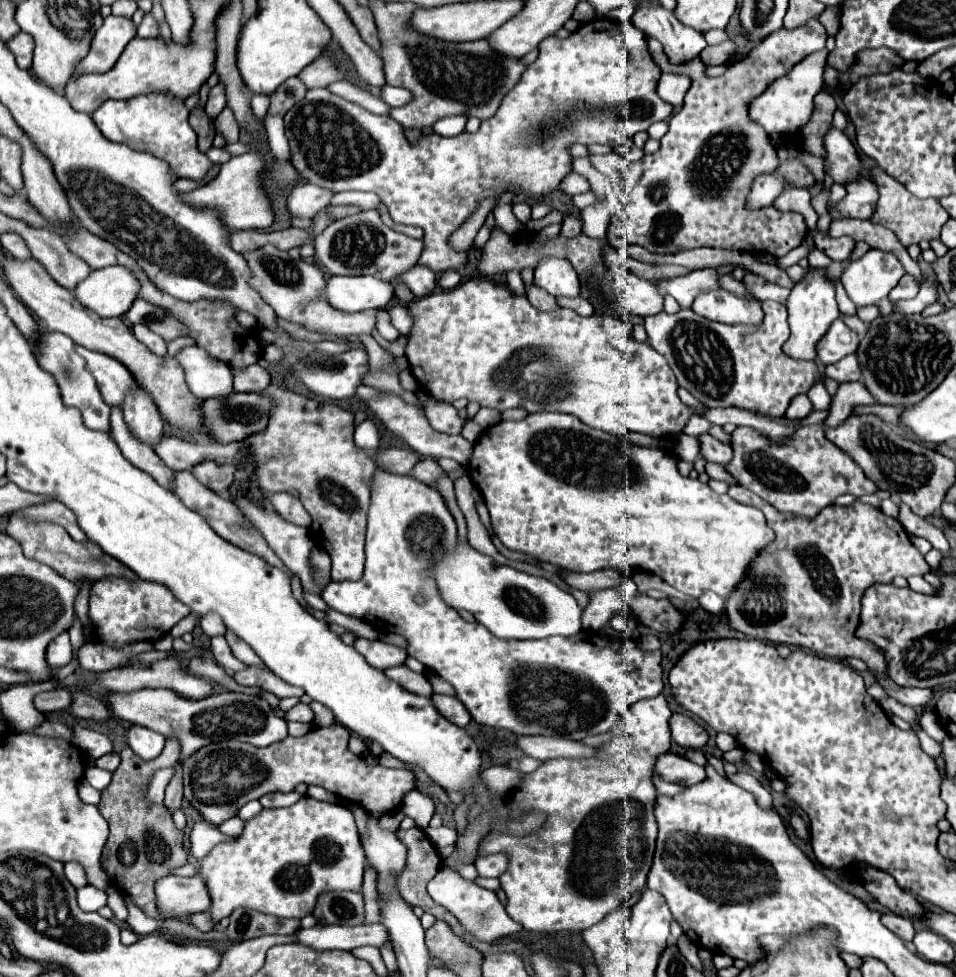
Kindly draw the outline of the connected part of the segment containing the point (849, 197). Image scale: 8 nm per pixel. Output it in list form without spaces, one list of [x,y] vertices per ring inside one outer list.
[[[856,177],[852,183],[846,183],[846,197],[832,205],[832,219],[870,219],[878,199],[876,185],[868,177]]]

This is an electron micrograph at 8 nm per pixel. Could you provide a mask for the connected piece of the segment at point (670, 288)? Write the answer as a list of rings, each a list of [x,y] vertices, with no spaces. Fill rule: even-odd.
[[[702,269],[680,277],[656,279],[656,285],[662,293],[672,295],[680,307],[690,307],[696,295],[718,289],[718,273],[714,269]]]

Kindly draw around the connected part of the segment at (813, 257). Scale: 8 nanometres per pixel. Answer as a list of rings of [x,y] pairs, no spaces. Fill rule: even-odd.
[[[814,249],[810,255],[808,255],[808,261],[810,261],[810,267],[818,267],[818,269],[828,269],[832,265],[832,261],[818,249]]]

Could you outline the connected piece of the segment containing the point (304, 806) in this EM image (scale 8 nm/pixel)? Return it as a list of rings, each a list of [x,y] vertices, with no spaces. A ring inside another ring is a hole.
[[[304,795],[292,807],[262,809],[236,841],[214,847],[200,861],[200,875],[208,883],[212,895],[208,911],[216,923],[236,907],[252,907],[276,917],[304,917],[312,913],[316,897],[326,887],[358,891],[364,859],[354,815],[342,805]]]

